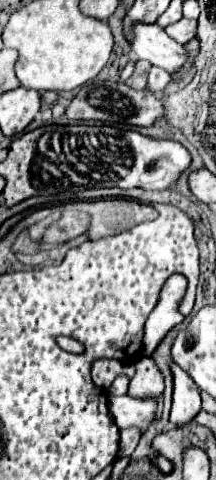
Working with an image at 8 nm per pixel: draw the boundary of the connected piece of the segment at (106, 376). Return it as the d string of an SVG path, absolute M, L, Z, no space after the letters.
M97 360L95 364L93 364L93 370L91 370L91 374L93 374L93 382L97 384L97 386L101 386L101 388L109 388L111 386L111 382L119 376L119 374L127 374L129 378L132 378L136 372L135 365L123 365L121 362L117 362L117 360Z

